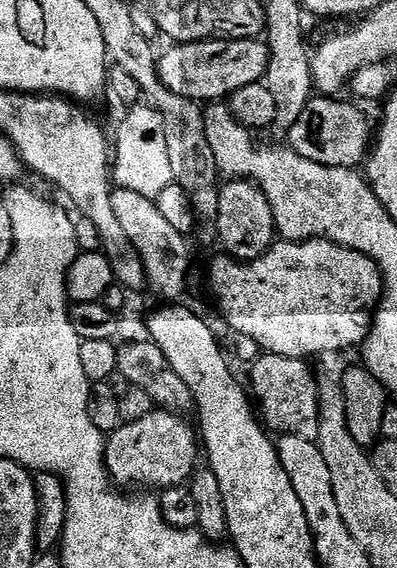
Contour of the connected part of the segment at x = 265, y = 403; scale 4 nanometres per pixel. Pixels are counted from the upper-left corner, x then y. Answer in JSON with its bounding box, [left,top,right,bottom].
[250,353,318,441]

